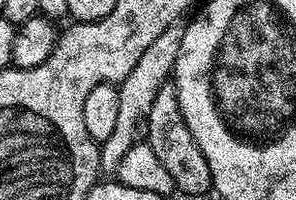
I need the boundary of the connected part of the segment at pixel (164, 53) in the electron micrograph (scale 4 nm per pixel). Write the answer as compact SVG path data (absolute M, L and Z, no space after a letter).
M173 26L167 28L154 42L142 53L142 58L138 58L134 70L126 74L126 78L118 85L118 115L114 125L114 131L110 133L110 138L100 145L100 170L104 174L115 173L116 168L126 158L126 152L130 146L141 143L145 139L148 131L148 119L150 118L150 106L154 106L154 98L162 86L169 83L173 75L178 50L182 42L183 27Z

